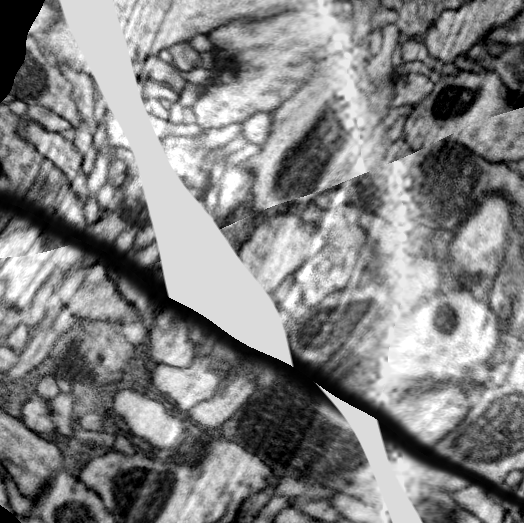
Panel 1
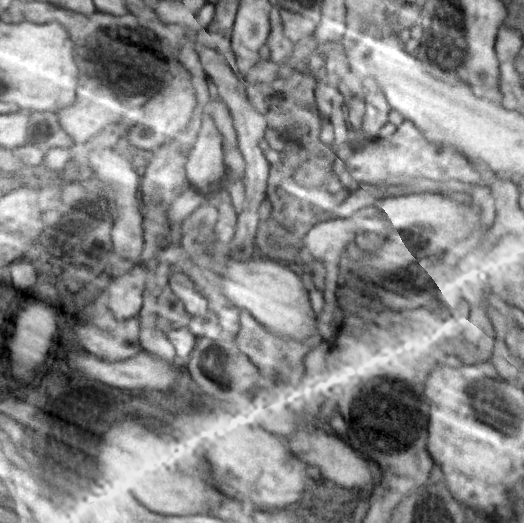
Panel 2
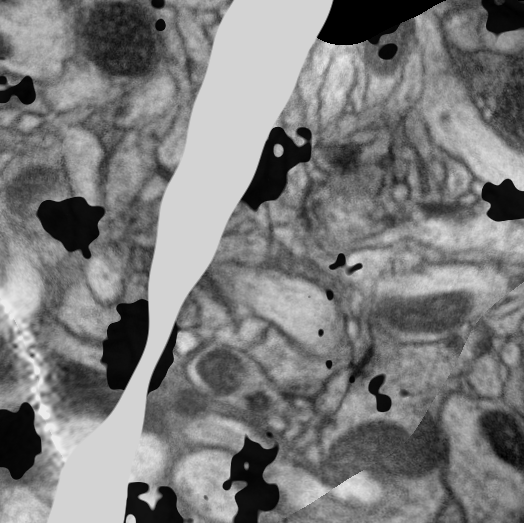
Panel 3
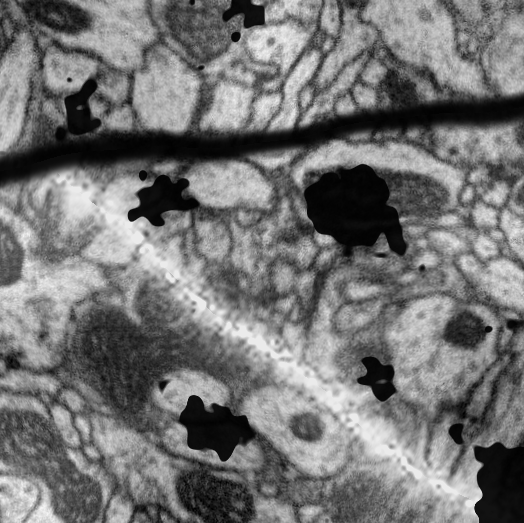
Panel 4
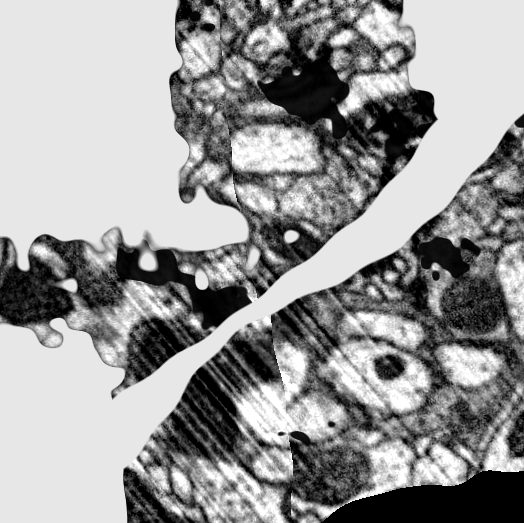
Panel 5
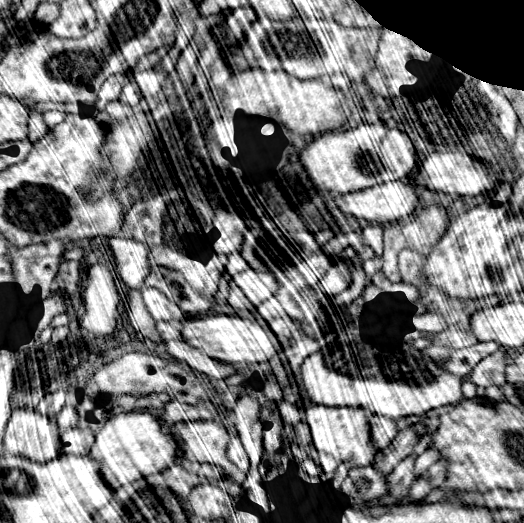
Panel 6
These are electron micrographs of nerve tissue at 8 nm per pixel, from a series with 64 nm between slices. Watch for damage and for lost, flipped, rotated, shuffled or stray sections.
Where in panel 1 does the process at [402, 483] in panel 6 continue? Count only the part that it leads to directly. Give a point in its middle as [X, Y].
[184, 57]

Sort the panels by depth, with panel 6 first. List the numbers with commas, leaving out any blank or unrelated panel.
6, 4, 5, 1, 3, 2

